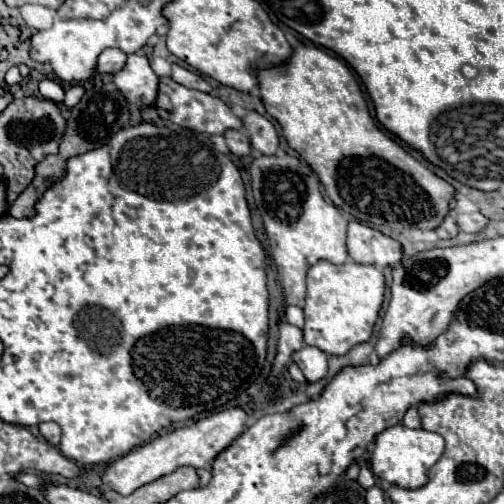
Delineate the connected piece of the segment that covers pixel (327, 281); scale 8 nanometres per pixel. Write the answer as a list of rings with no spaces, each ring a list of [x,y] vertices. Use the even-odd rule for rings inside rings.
[[[318,261],[308,271],[308,293],[304,307],[304,341],[328,355],[344,355],[354,345],[364,343],[372,337],[374,323],[378,319],[384,299],[384,275],[374,265],[344,263],[334,265]]]

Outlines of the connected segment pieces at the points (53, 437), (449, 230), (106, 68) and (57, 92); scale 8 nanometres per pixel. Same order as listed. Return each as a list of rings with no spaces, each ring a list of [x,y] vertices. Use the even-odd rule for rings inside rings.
[[[40,423],[38,425],[38,429],[40,429],[40,435],[48,441],[48,443],[52,443],[52,445],[58,445],[60,443],[60,425],[58,423]]]
[[[446,217],[444,219],[444,223],[436,229],[436,233],[438,233],[438,237],[440,239],[454,239],[458,233],[460,233],[460,229],[456,227],[456,221],[454,221],[454,217]]]
[[[104,49],[98,57],[96,73],[100,73],[100,75],[116,73],[124,67],[124,63],[126,63],[126,53],[122,53],[120,49]]]
[[[42,79],[40,81],[40,93],[42,93],[44,99],[56,101],[56,103],[62,103],[62,99],[64,99],[64,89],[60,87],[60,83],[56,83],[52,79]]]

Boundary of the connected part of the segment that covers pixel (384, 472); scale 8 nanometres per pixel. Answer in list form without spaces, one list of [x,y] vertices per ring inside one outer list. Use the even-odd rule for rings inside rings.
[[[394,425],[376,435],[376,447],[370,457],[372,473],[388,483],[398,487],[416,489],[426,483],[426,471],[442,457],[444,439],[438,433],[430,433],[426,429],[410,429],[404,425]]]

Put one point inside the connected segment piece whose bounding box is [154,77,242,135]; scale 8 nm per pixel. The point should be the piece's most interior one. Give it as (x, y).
(198, 111)

